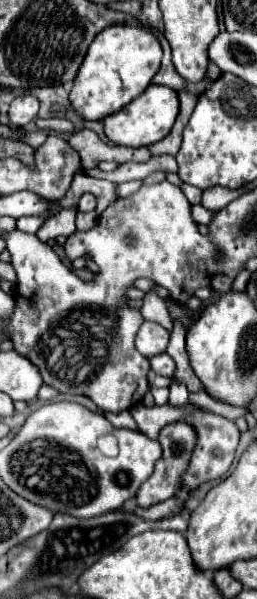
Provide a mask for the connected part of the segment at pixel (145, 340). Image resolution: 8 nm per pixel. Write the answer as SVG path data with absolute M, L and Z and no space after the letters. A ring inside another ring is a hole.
M144 321L138 335L136 335L136 349L144 355L144 357L154 357L158 353L164 353L170 341L170 333L154 323L154 321Z

